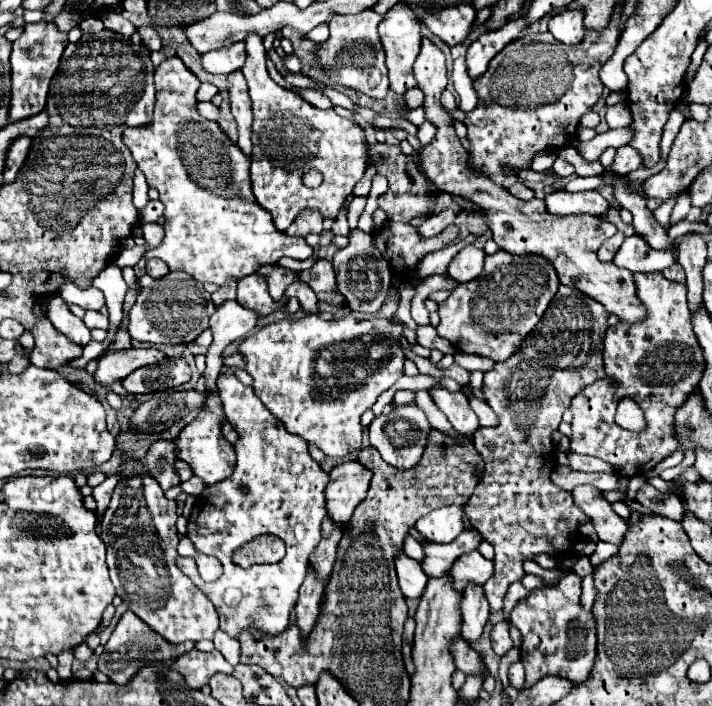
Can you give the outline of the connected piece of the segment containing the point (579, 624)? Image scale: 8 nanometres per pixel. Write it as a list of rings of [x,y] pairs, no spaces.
[[[568,573],[554,587],[540,587],[540,589],[530,591],[530,595],[514,607],[512,623],[522,633],[520,651],[522,651],[522,663],[526,667],[524,687],[532,687],[538,679],[542,679],[544,675],[550,675],[550,673],[568,677],[574,685],[582,683],[590,675],[594,655],[596,655],[596,635],[594,635],[594,617],[584,613],[582,605],[580,605],[580,583],[582,583],[582,577],[578,577],[576,573]]]

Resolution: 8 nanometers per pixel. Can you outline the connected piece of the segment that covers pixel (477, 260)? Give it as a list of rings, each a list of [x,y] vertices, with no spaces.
[[[468,245],[464,247],[448,265],[448,273],[452,279],[456,279],[458,283],[468,283],[472,279],[476,279],[482,273],[482,263],[484,263],[484,251]]]

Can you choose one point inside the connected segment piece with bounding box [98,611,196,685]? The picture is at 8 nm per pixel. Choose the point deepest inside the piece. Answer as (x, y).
(133, 644)

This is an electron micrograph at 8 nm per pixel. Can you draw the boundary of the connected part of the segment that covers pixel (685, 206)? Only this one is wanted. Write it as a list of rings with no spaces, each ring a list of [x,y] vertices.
[[[684,191],[676,200],[672,211],[672,217],[670,217],[670,225],[676,225],[678,221],[682,221],[682,219],[688,215],[691,207],[690,193],[689,191]]]

